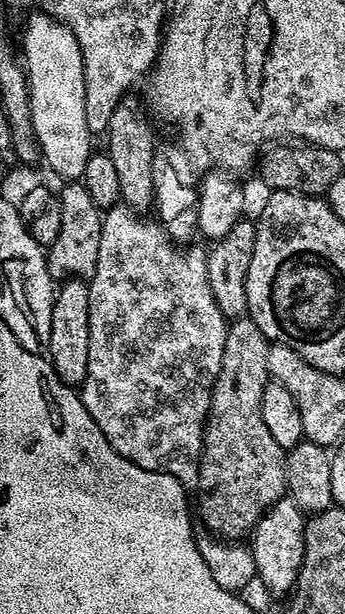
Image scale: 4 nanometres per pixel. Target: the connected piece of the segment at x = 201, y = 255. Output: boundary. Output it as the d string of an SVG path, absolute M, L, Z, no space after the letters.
M119 202L113 208L105 209L100 230L100 254L96 254L96 270L89 277L88 314L90 315L90 337L88 338L88 370L84 382L80 386L80 395L88 414L92 414L92 422L100 426L104 438L128 462L136 462L144 470L172 474L186 487L193 489L198 482L198 463L202 461L202 435L206 429L206 415L210 413L210 395L214 389L216 378L220 374L220 366L224 358L224 338L226 337L227 317L222 315L220 306L216 306L216 298L212 298L212 286L208 284L208 266L206 265L207 249L191 243L182 247L170 239L169 234L157 219L145 220L133 208Z

